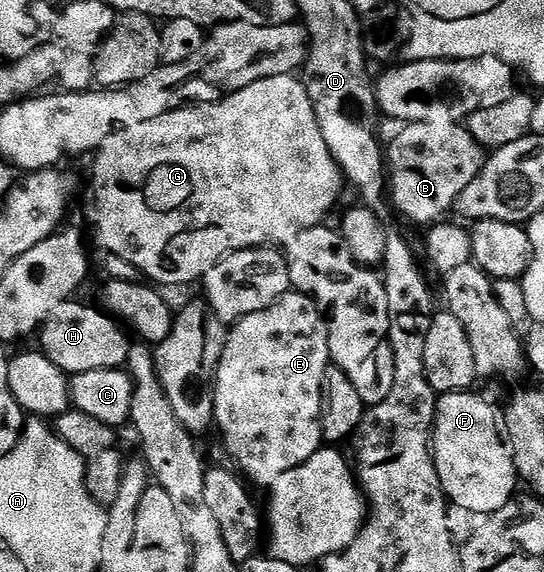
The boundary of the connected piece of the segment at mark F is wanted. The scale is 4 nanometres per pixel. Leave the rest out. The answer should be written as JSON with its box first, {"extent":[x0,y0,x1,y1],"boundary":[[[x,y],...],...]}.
{"extent":[432,391,520,514],"boundary":[[[477,391],[469,392],[447,392],[439,395],[436,400],[436,411],[434,413],[434,430],[432,433],[432,455],[434,457],[434,465],[438,471],[438,477],[442,483],[442,488],[446,492],[447,501],[456,506],[464,506],[464,510],[476,510],[480,514],[488,514],[500,510],[500,506],[504,506],[509,500],[513,500],[516,495],[516,489],[519,487],[520,481],[518,471],[514,465],[514,455],[510,452],[510,445],[504,435],[503,425],[500,423],[500,416],[494,413],[494,408],[482,396],[477,396]]]}

